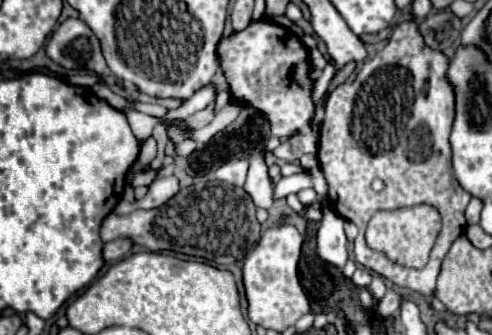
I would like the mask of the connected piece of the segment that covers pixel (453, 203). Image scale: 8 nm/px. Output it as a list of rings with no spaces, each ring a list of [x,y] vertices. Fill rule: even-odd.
[[[414,19],[396,25],[388,45],[372,61],[364,63],[358,77],[352,83],[338,85],[328,95],[318,141],[320,167],[330,185],[330,207],[358,227],[354,241],[356,263],[420,295],[436,291],[442,259],[466,229],[464,211],[470,201],[468,191],[456,183],[452,171],[448,135],[456,115],[456,93],[446,77],[448,63],[450,59],[442,51],[426,47]],[[344,111],[352,111],[352,119]],[[374,177],[384,181],[382,191],[370,187]],[[420,203],[434,205],[442,215],[442,231],[424,269],[400,265],[366,247],[366,225],[376,211],[394,211]]]

